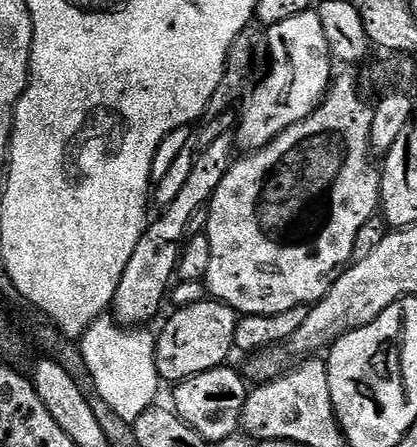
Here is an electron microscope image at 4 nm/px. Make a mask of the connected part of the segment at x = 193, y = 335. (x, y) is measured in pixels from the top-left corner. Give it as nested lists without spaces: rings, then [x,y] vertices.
[[[208,300],[178,307],[174,313],[175,315],[164,324],[163,331],[158,331],[155,340],[155,363],[160,379],[164,383],[183,382],[186,378],[192,378],[201,372],[209,372],[213,368],[224,365],[230,359],[227,357],[235,350],[235,323],[237,321],[233,308],[229,308],[223,302]]]

